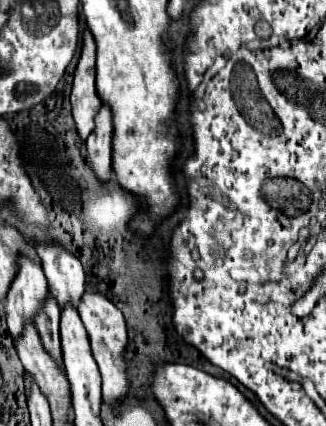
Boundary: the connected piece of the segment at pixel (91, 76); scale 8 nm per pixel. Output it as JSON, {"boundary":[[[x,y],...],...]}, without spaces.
{"boundary":[[[83,30],[83,48],[75,68],[71,106],[79,136],[85,140],[93,130],[93,118],[97,114],[95,110],[101,106],[101,98],[95,86],[95,40],[89,30]]]}

